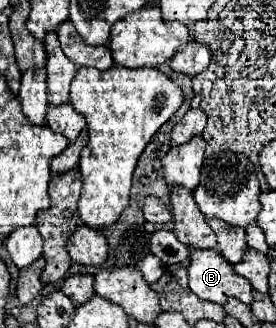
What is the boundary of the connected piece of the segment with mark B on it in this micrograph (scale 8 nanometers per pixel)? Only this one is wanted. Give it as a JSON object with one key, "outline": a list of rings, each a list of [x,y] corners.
{"outline":[[[191,250],[189,288],[201,298],[225,306],[227,298],[237,298],[243,304],[253,302],[249,280],[239,276],[233,266],[217,250]]]}

